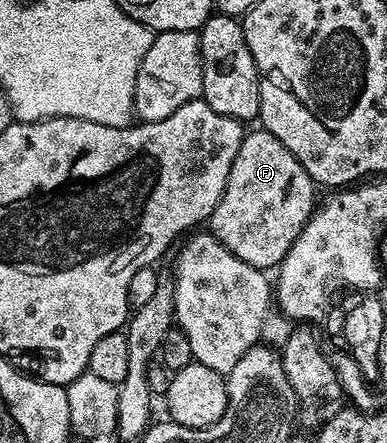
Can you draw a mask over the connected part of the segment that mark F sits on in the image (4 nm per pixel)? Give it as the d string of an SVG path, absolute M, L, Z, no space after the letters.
M264 128L256 129L250 129L239 144L239 152L227 176L225 191L207 226L232 254L239 256L239 260L251 264L256 270L269 272L280 266L291 244L295 244L299 232L313 217L315 183L313 177L303 168L303 164L299 164L299 160L295 160L295 156L291 156L291 152L287 152L287 148L283 148L283 144L279 144L279 140L271 136L271 132Z

